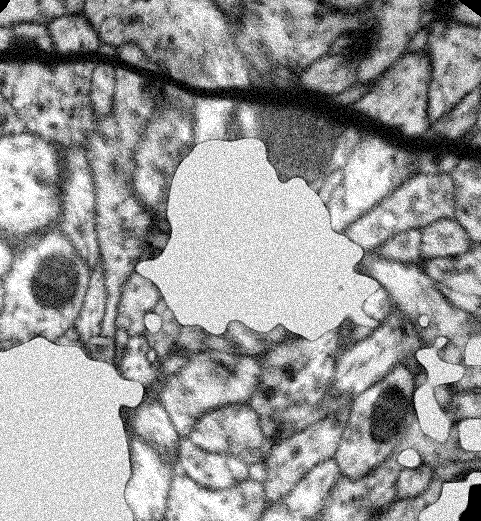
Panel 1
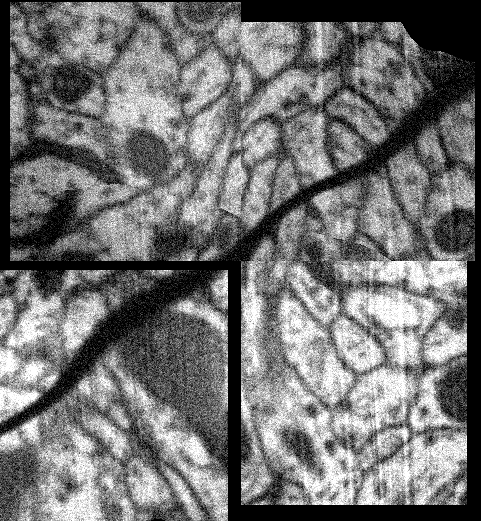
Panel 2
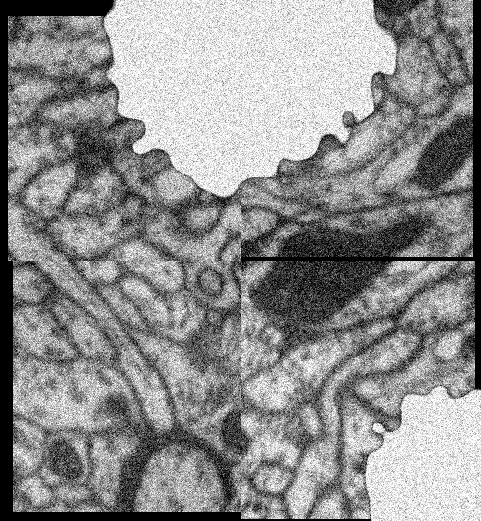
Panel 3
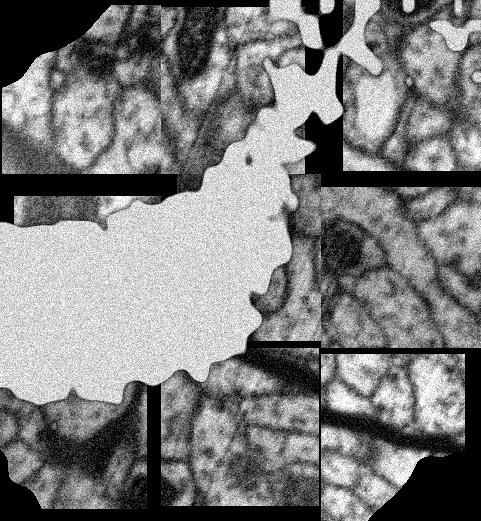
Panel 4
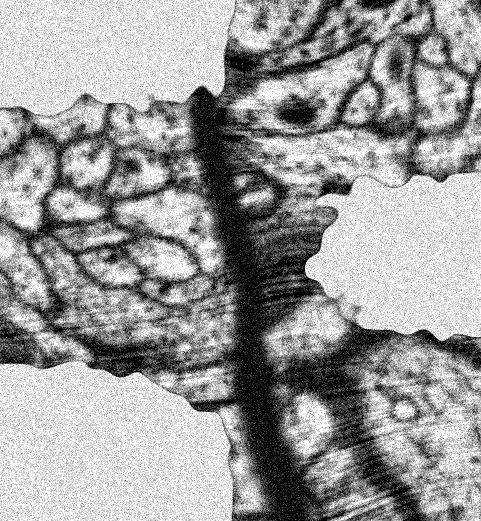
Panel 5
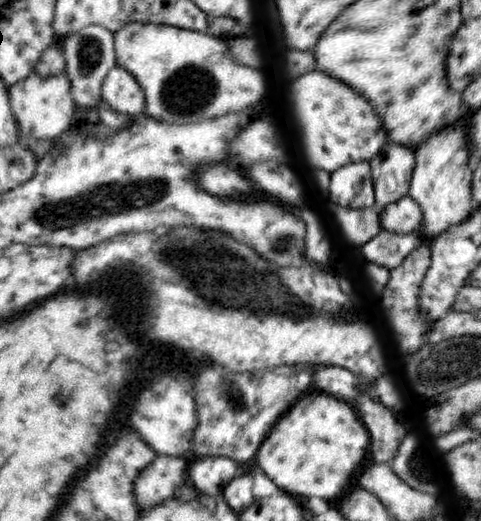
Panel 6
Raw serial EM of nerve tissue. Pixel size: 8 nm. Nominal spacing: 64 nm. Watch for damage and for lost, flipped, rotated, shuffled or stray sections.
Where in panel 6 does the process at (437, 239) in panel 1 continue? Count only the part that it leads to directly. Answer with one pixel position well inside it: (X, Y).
(120, 91)

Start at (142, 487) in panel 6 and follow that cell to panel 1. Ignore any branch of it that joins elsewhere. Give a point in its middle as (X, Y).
(74, 42)

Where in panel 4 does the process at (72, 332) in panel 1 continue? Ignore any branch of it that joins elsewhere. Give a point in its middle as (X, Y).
(271, 452)

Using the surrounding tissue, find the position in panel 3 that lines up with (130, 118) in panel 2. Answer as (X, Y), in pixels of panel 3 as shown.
(86, 414)

